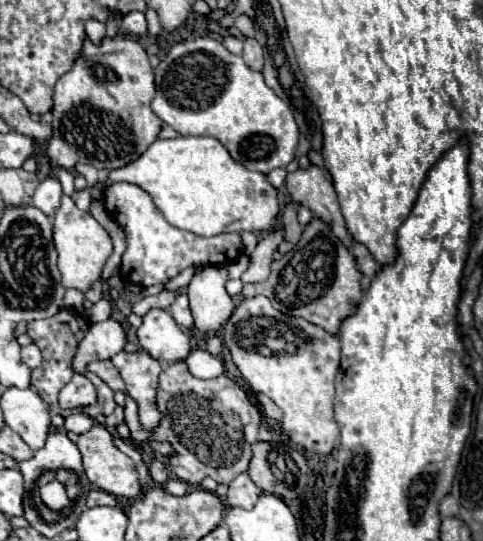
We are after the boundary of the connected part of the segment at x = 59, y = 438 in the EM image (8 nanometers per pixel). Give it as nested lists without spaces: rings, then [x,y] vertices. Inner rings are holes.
[[[61,429],[51,431],[45,441],[45,447],[39,449],[33,459],[23,461],[19,465],[19,469],[21,469],[24,489],[27,489],[27,493],[33,488],[33,485],[35,486],[35,479],[43,471],[59,471],[59,469],[69,469],[69,471],[77,473],[79,483],[81,483],[81,487],[84,487],[80,496],[83,493],[88,494],[90,490],[89,481],[87,481],[87,477],[83,473],[83,465],[81,465],[81,453],[77,449],[77,445],[71,443],[67,433]]]

